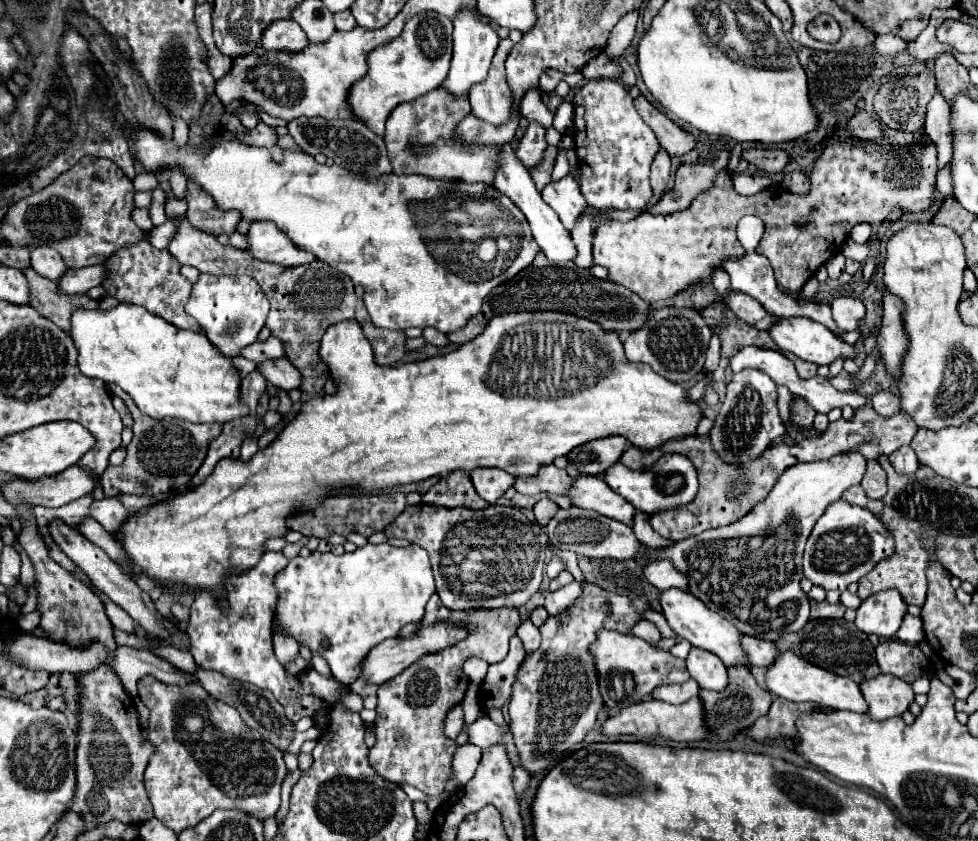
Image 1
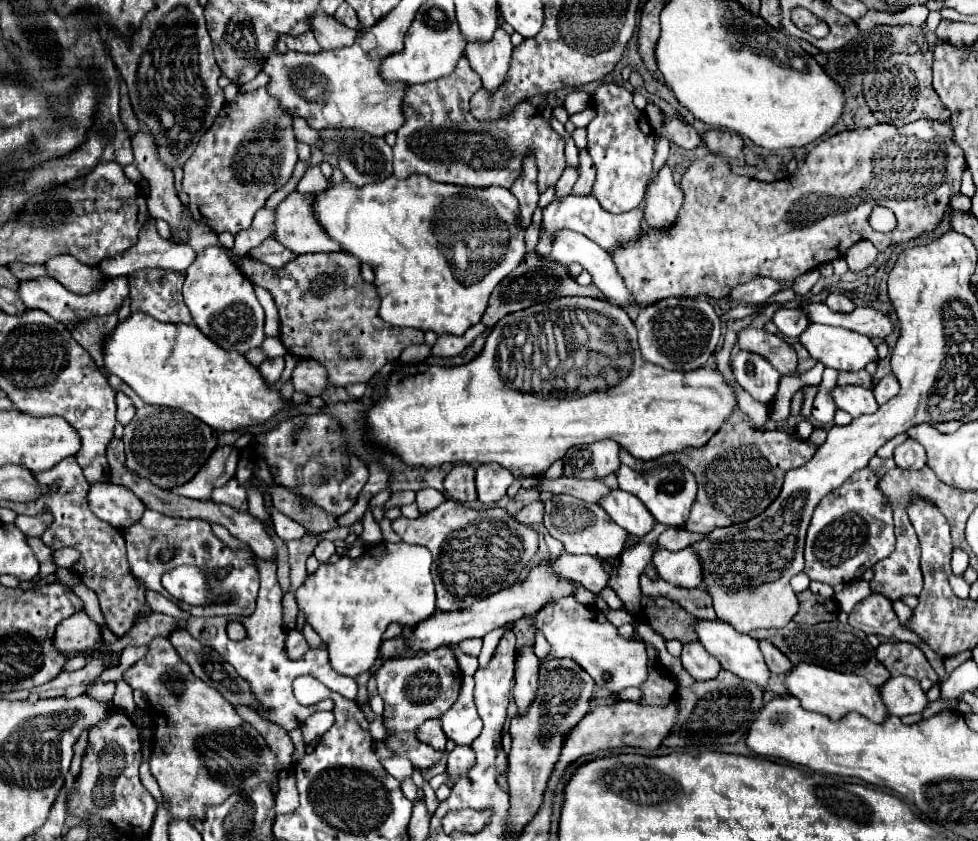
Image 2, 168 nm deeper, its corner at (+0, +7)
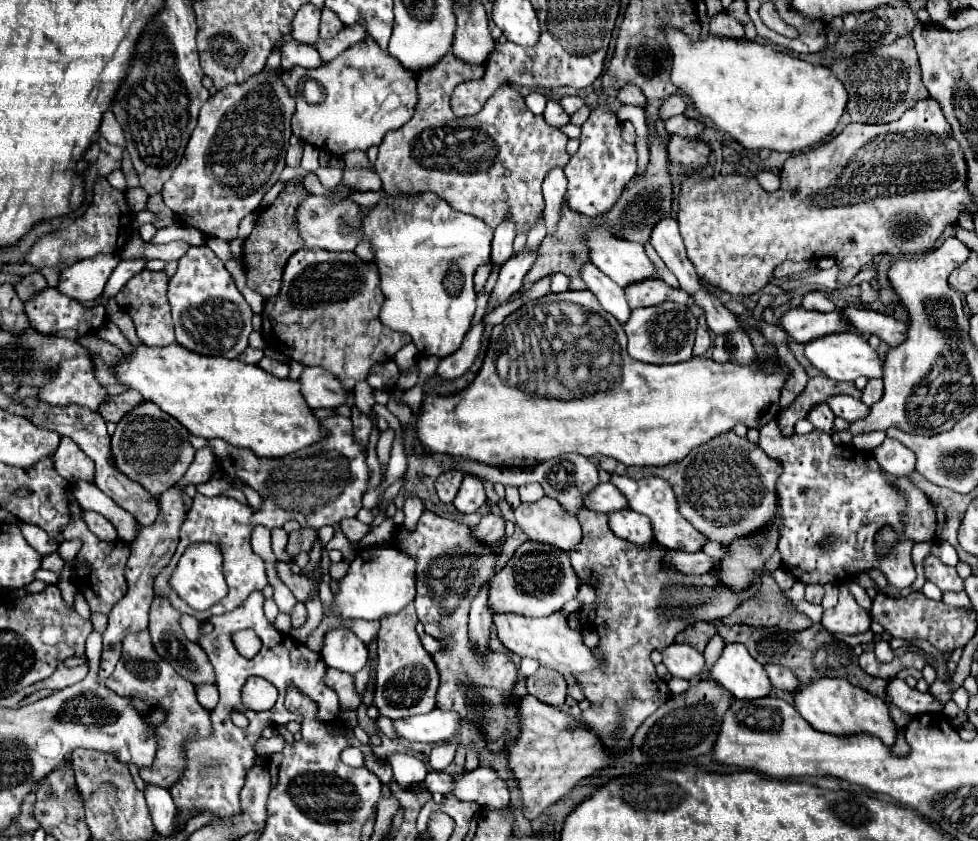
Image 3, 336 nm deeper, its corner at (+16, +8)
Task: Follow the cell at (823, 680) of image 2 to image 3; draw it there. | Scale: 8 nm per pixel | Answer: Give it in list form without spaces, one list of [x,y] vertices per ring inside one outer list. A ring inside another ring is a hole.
[[[824,679],[814,681],[808,687],[802,687],[794,693],[796,711],[818,731],[838,735],[838,737],[850,737],[858,733],[868,733],[872,737],[878,737],[884,745],[892,747],[898,737],[898,727],[890,717],[888,705],[880,699],[870,695],[868,691],[848,685],[848,681],[840,679]]]

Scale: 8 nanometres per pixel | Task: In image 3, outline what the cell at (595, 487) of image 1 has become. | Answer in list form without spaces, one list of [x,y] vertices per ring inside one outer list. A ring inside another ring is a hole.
[[[624,509],[624,513],[612,513],[612,517],[608,519],[612,533],[620,539],[626,539],[634,545],[650,545],[654,541],[654,533],[648,517],[632,509]]]

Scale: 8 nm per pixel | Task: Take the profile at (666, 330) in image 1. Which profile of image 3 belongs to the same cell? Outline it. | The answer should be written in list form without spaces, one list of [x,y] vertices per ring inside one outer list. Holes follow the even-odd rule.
[[[666,301],[664,305],[656,307],[634,309],[628,325],[624,325],[624,331],[628,335],[628,355],[636,361],[656,363],[656,365],[686,361],[692,357],[696,327],[698,321],[694,319],[692,311],[686,305],[676,305],[672,301]]]

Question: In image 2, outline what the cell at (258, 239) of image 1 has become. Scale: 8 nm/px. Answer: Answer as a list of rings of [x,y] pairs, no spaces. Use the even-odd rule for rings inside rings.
[[[292,192],[290,196],[286,196],[274,210],[274,232],[272,238],[276,238],[284,248],[288,248],[290,252],[298,254],[306,254],[306,252],[336,252],[340,250],[336,246],[336,242],[332,242],[324,230],[320,230],[320,224],[312,218],[312,196],[310,194],[300,194],[300,192]]]

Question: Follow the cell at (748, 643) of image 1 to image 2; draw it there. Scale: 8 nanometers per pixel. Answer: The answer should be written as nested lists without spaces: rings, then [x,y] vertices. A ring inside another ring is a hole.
[[[760,640],[760,650],[766,658],[766,664],[770,668],[770,672],[776,672],[776,674],[786,674],[788,668],[792,666],[792,662],[780,652],[776,650],[776,646],[772,646],[772,642],[768,640]]]

